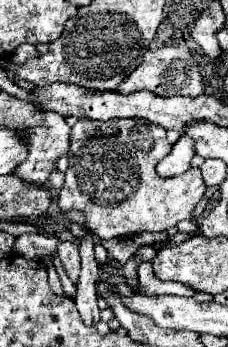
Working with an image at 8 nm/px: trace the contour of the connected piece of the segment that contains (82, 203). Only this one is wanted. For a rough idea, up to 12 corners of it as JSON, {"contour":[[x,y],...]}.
{"contour":[[72,126],[62,212],[102,240],[190,220],[200,169],[156,176],[166,130]]}

